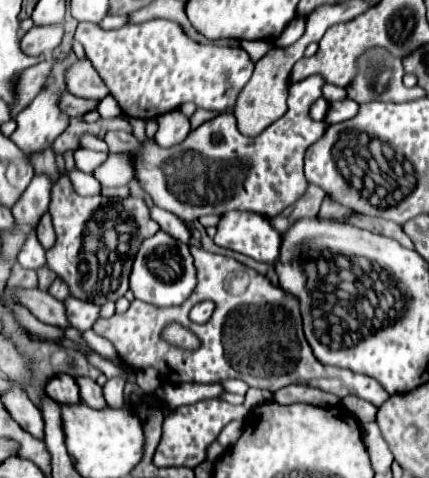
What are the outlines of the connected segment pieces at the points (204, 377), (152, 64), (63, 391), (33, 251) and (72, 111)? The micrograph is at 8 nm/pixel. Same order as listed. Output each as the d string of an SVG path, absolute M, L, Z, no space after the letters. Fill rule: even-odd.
M191 245L191 255L197 267L197 287L193 289L193 295L181 303L181 307L153 307L135 299L123 315L97 319L93 325L97 335L113 343L117 357L123 363L133 369L155 367L161 381L165 383L219 383L223 379L235 377L247 381L249 387L267 391L277 391L285 385L299 383L333 393L339 399L355 395L373 403L375 407L381 407L381 403L391 397L373 377L365 377L349 369L327 367L313 357L313 351L303 335L297 297L283 291L281 287L271 285L267 277L235 259L209 253L195 245ZM205 299L215 303L213 317L203 325L191 323L187 317L189 309ZM169 323L185 325L185 329L189 329L199 339L199 347L195 351L187 351L165 343L161 339L161 331ZM163 363L171 373L163 373Z
M163 19L116 30L79 23L75 39L83 45L105 85L109 85L109 95L119 103L121 111L139 119L153 119L187 101L211 111L233 109L239 89L249 81L255 67L243 49L195 43L177 23ZM127 73L131 75L125 77Z
M59 373L45 385L45 395L51 395L51 399L57 399L57 403L63 405L75 405L79 403L79 387L75 379L67 373Z
M35 233L29 235L29 239L27 239L27 243L23 245L17 261L19 261L23 267L27 267L27 269L39 269L39 267L43 267L43 265L47 263L47 261L45 261L45 249L43 249L41 243L37 241Z
M61 91L61 109L65 111L65 115L69 119L73 117L81 117L85 115L87 111L93 111L93 107L97 105L97 101L91 101L91 99L79 99L67 91Z

